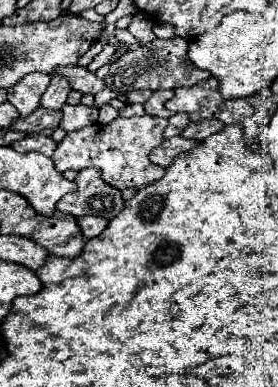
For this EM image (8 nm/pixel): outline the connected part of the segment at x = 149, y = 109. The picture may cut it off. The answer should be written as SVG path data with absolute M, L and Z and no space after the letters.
M157 90L153 96L145 102L145 112L149 116L161 116L161 118L171 118L171 112L165 108L165 102L173 96L173 90Z

